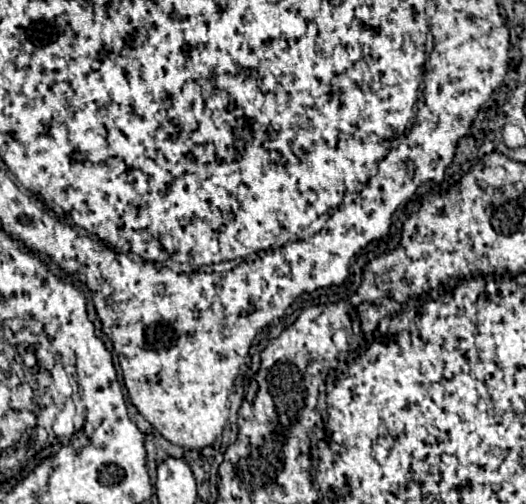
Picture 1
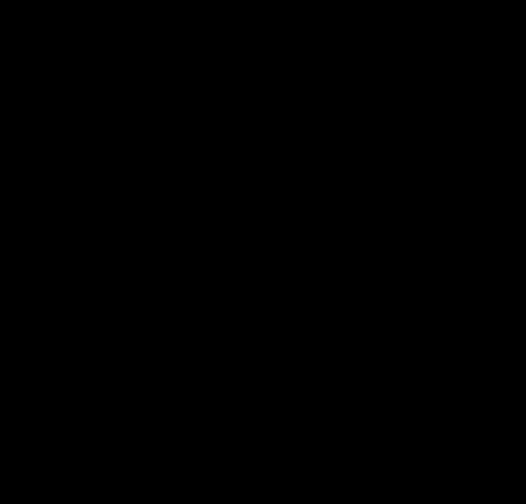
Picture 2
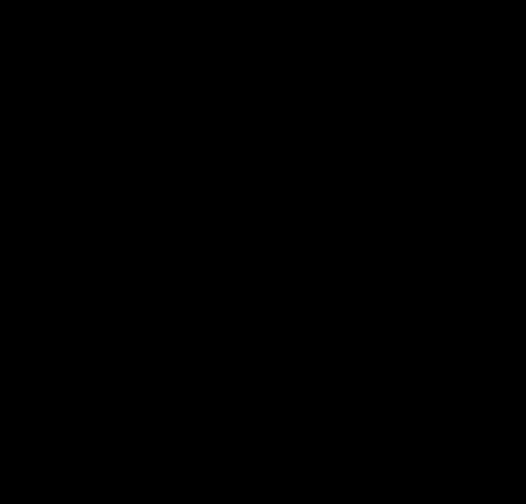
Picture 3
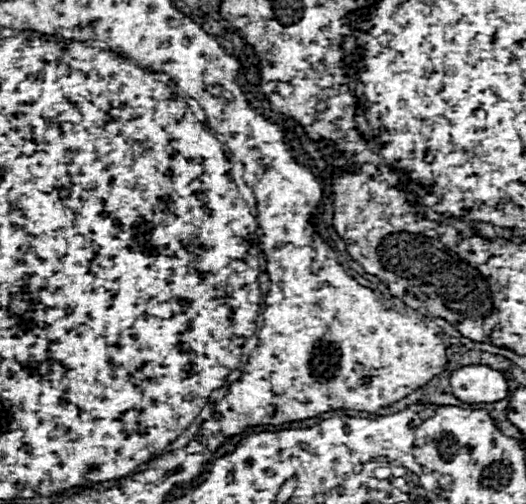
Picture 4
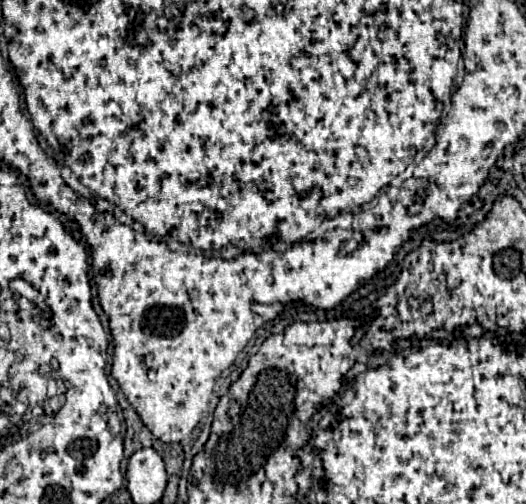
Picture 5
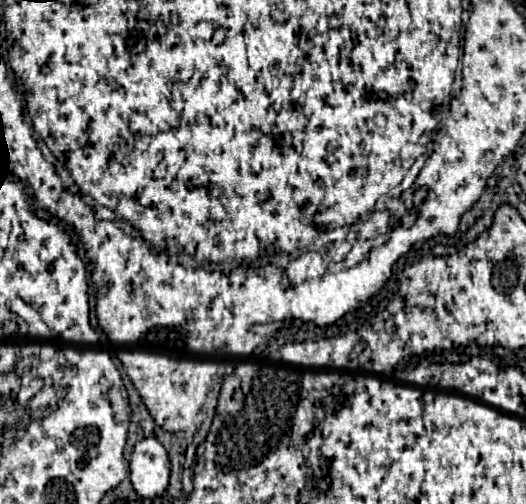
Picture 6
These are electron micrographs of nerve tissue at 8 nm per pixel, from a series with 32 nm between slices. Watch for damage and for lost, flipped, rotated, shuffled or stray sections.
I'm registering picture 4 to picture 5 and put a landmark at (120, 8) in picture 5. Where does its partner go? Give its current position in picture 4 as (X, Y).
(11, 380)

